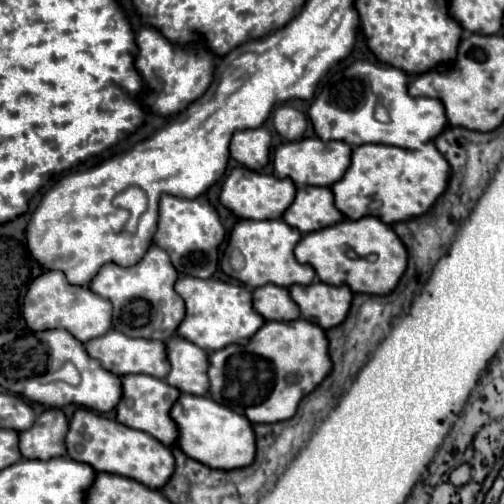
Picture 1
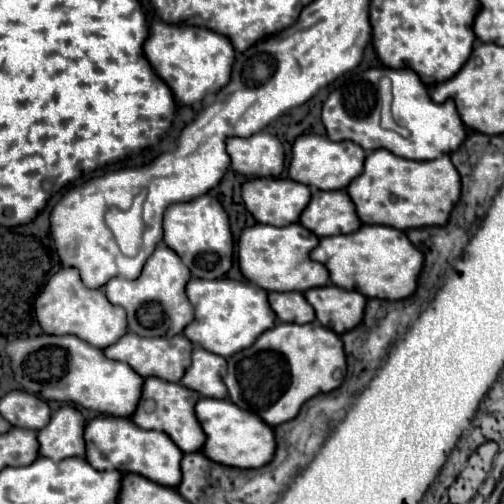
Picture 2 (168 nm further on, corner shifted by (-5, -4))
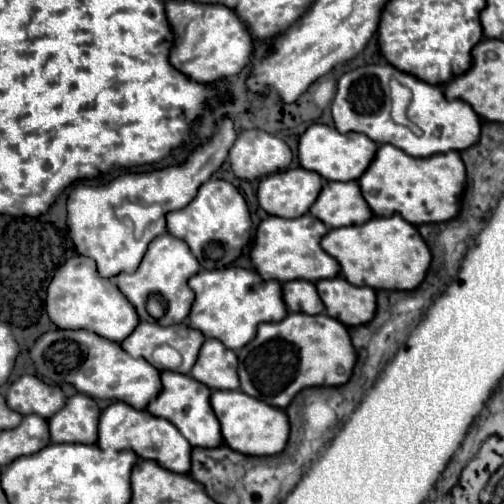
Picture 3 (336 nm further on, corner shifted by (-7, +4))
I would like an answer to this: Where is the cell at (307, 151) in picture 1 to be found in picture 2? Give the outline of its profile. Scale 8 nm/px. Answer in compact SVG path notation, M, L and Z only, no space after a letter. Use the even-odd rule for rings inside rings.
M307 134L295 140L291 150L291 164L289 164L289 176L297 182L303 182L311 188L319 190L345 190L353 178L361 174L365 162L365 150L351 142L333 142L327 136L319 134Z

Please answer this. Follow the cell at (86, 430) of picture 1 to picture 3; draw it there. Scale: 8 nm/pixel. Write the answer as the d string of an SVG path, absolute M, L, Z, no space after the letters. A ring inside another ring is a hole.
M113 402L101 412L97 446L101 450L133 450L139 458L153 460L159 466L177 474L187 474L191 468L191 444L187 450L187 438L169 420L151 416L147 410L135 410L123 402ZM187 454L189 454L189 466L187 466Z

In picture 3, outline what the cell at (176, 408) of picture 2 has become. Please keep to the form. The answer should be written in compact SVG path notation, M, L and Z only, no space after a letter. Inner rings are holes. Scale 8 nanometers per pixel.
M161 372L161 392L157 394L157 398L147 406L147 412L151 412L153 416L165 418L171 424L175 424L181 434L189 440L191 446L201 446L201 448L215 448L215 444L221 444L221 428L219 428L219 420L211 410L209 404L209 396L211 390L197 382L191 376L179 374L179 372Z

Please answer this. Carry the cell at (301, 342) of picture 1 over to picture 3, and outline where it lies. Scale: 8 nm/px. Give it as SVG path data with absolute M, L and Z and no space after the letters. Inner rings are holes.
M287 314L281 322L259 324L257 336L237 350L239 390L285 410L293 396L307 386L341 386L349 380L355 350L345 324L327 314Z

